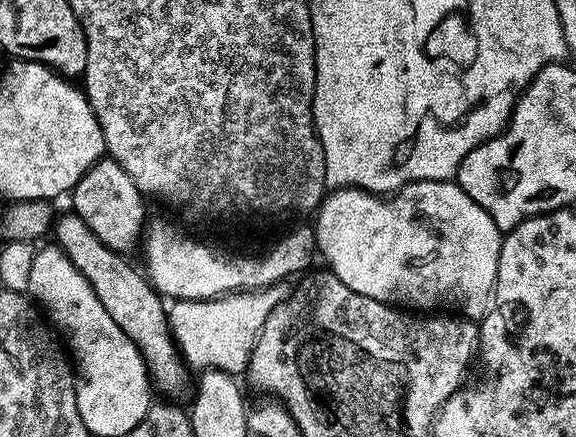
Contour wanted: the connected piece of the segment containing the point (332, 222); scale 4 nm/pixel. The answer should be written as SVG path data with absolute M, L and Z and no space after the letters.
M454 180L449 181L410 181L390 195L367 193L364 189L348 187L328 192L317 212L314 214L313 232L318 256L327 260L326 268L349 287L349 291L357 291L357 295L365 295L369 299L377 299L386 305L394 305L404 311L450 311L452 314L466 317L468 321L482 322L491 310L495 299L495 280L497 279L497 263L499 262L499 246L501 231L493 223L493 219Z

